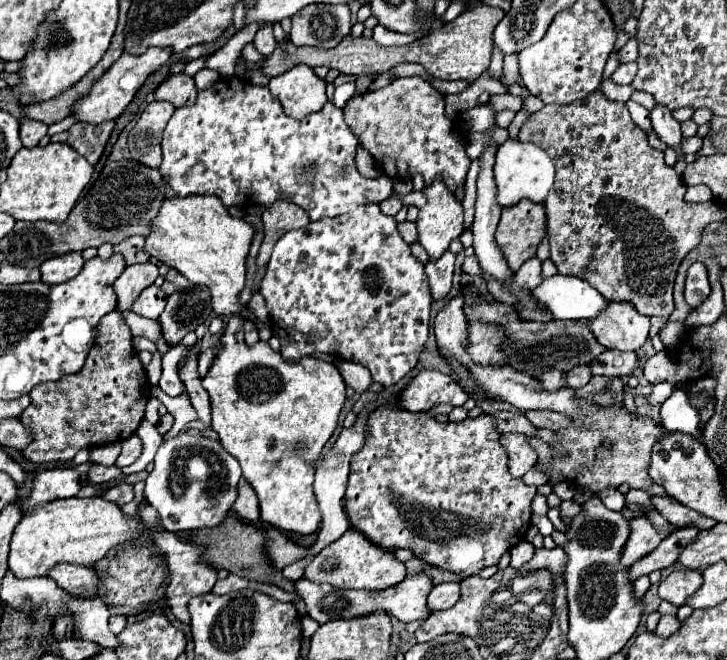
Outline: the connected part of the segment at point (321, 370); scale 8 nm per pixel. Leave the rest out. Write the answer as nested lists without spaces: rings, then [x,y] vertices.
[[[235,315],[227,321],[225,333],[221,337],[223,349],[215,357],[209,373],[201,379],[203,387],[211,397],[213,411],[213,431],[219,435],[219,443],[241,463],[243,477],[253,487],[259,499],[259,521],[277,527],[279,531],[291,531],[301,535],[311,535],[319,529],[321,513],[313,495],[313,475],[315,461],[335,431],[339,411],[345,401],[345,381],[333,363],[303,357],[297,363],[285,361],[267,343],[257,343],[247,347],[243,341],[243,331],[235,321]]]

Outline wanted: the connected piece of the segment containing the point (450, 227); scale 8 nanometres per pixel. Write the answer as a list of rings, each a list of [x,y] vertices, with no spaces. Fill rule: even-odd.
[[[435,179],[435,183],[431,187],[425,187],[423,191],[417,191],[417,193],[413,191],[407,195],[393,193],[391,197],[399,197],[399,199],[403,199],[403,203],[417,205],[417,209],[419,209],[419,219],[417,219],[419,243],[425,247],[429,261],[437,261],[447,251],[449,243],[461,235],[461,231],[463,231],[463,207],[455,199],[455,195],[447,191],[447,187],[443,185],[441,179]]]

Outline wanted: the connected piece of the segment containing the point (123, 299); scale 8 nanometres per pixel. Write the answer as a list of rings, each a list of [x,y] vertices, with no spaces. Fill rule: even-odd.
[[[147,261],[147,263],[141,263],[141,265],[129,265],[125,267],[125,271],[121,273],[121,277],[113,283],[113,289],[117,293],[117,309],[119,311],[125,311],[125,309],[131,309],[135,297],[139,295],[141,289],[153,285],[153,281],[157,279],[159,271],[157,271],[157,265]]]

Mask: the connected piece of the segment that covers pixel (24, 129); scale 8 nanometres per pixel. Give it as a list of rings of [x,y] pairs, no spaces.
[[[23,121],[21,123],[21,141],[23,141],[23,147],[27,149],[33,149],[45,135],[47,135],[47,125],[41,123],[41,121]]]

